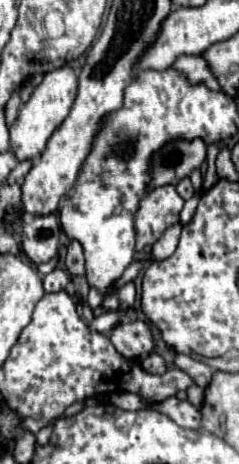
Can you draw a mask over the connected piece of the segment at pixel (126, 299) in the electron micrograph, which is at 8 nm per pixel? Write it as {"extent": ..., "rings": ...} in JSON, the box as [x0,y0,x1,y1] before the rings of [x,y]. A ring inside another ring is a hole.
{"extent":[117,282,135,312],"rings":[[[129,282],[129,284],[125,284],[119,292],[117,292],[117,298],[119,298],[119,302],[121,302],[121,310],[123,312],[127,312],[131,306],[133,306],[133,302],[135,302],[135,286],[133,286],[133,282]]]}

